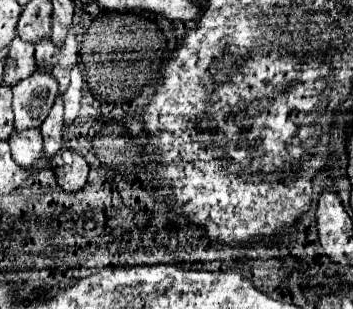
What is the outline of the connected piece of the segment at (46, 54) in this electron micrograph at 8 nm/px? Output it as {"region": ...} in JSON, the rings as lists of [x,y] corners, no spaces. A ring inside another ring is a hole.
{"region":[[[69,29],[63,45],[55,45],[49,37],[43,37],[35,43],[35,61],[39,67],[51,71],[59,81],[59,93],[63,93],[69,85],[69,71],[77,63],[79,41],[73,29]]]}

